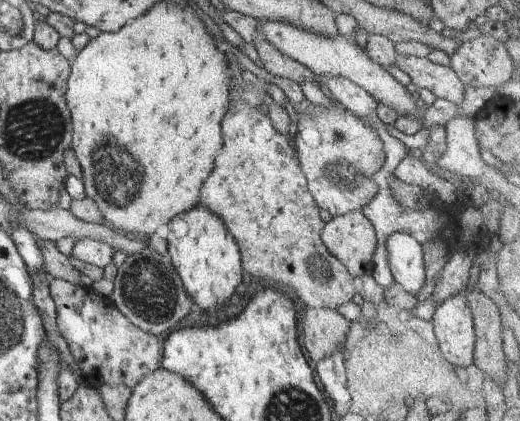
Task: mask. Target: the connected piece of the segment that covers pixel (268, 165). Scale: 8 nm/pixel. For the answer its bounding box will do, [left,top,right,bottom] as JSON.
[199,99,356,308]

